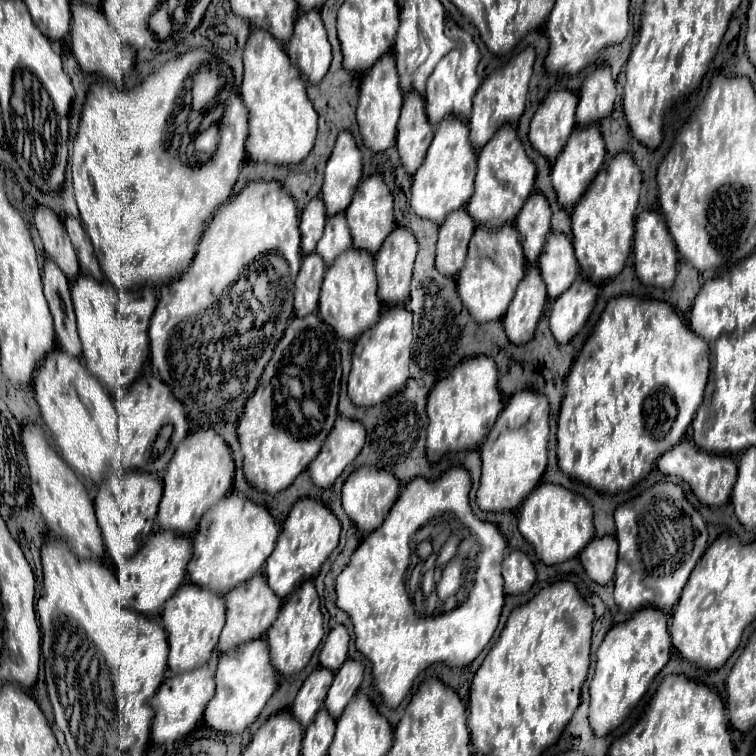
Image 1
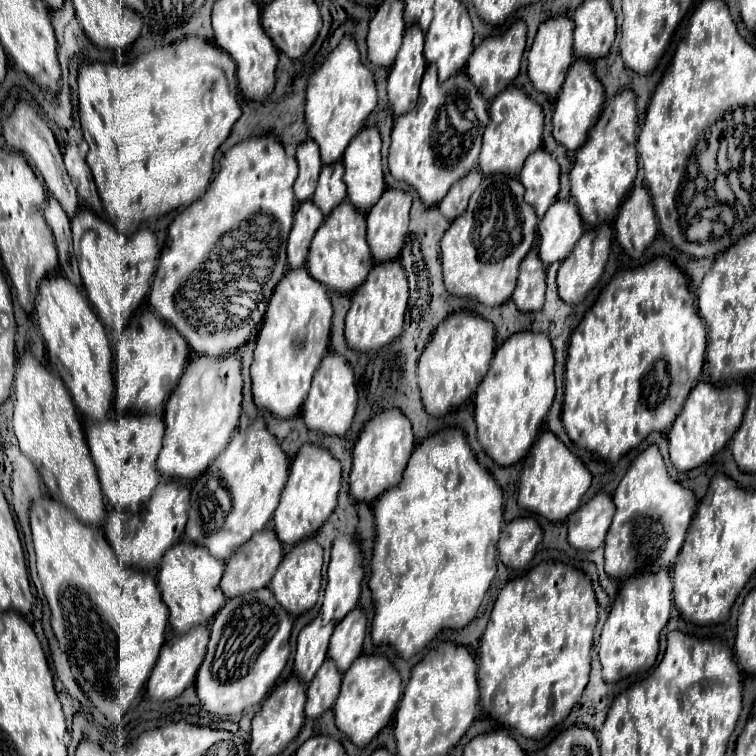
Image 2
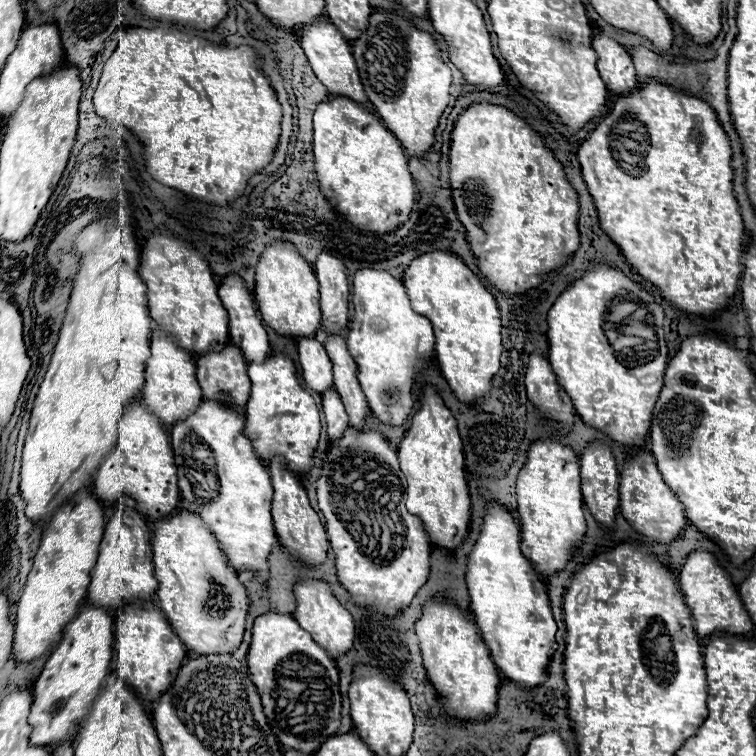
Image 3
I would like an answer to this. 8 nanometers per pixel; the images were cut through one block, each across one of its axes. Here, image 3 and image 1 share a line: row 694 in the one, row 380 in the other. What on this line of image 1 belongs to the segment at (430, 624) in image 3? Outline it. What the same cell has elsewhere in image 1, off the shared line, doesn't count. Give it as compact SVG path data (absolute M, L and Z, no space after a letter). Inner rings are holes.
M478 356L456 366L450 372L450 376L442 378L432 388L428 396L428 408L426 408L430 420L426 438L428 462L434 464L444 454L478 448L492 430L492 424L496 422L502 408L504 404L502 404L502 394L498 390L498 370L492 358Z

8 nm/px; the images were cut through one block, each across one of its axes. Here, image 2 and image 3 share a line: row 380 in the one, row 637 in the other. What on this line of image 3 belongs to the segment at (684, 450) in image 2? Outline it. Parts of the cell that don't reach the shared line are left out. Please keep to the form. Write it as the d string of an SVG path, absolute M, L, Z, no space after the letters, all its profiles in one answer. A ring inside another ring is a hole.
M692 552L686 558L686 564L680 570L680 588L684 602L688 604L694 616L694 628L700 638L714 634L746 634L752 630L752 620L744 606L740 604L740 596L730 582L730 576L716 564L710 552Z

